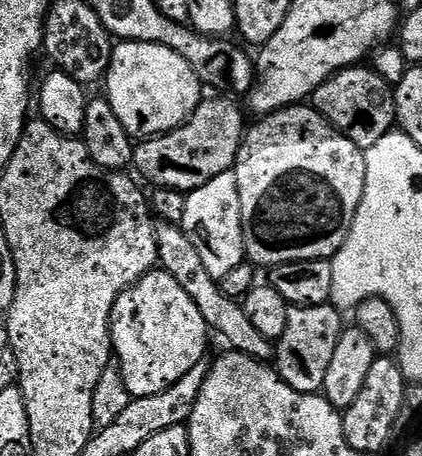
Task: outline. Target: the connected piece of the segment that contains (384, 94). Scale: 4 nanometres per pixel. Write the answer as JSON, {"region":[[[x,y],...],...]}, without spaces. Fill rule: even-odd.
{"region":[[[351,67],[332,74],[314,93],[312,105],[335,129],[345,133],[348,139],[352,139],[352,143],[356,143],[356,147],[365,151],[376,147],[376,143],[380,143],[380,139],[384,139],[384,135],[388,135],[395,128],[396,103],[394,102],[394,90],[395,86],[389,85],[381,75],[374,72],[373,68]]]}

